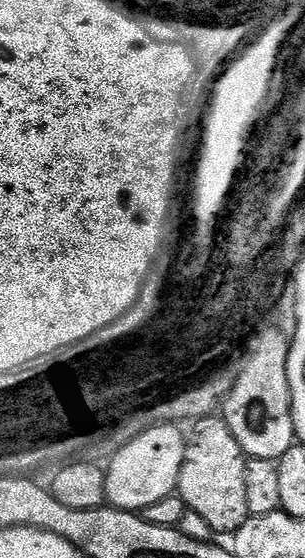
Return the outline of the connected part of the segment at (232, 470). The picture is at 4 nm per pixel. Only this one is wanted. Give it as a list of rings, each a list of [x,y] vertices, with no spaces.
[[[222,416],[204,417],[194,422],[193,429],[195,434],[187,437],[185,463],[181,467],[177,492],[188,509],[202,515],[216,535],[234,535],[241,523],[251,516],[249,503],[245,503],[245,467],[249,458],[241,443],[233,439],[233,431],[229,431]]]

